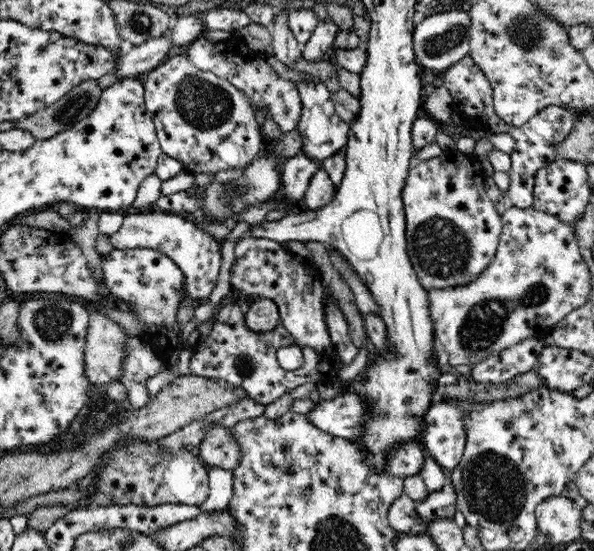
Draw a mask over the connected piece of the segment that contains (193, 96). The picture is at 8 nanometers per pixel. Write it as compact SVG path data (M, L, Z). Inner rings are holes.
M177 55L164 60L151 70L143 84L147 113L155 124L162 152L183 164L183 170L196 174L216 176L222 170L246 170L262 151L266 141L258 131L256 116L246 96L227 81L222 81L211 72L198 70L188 57Z

